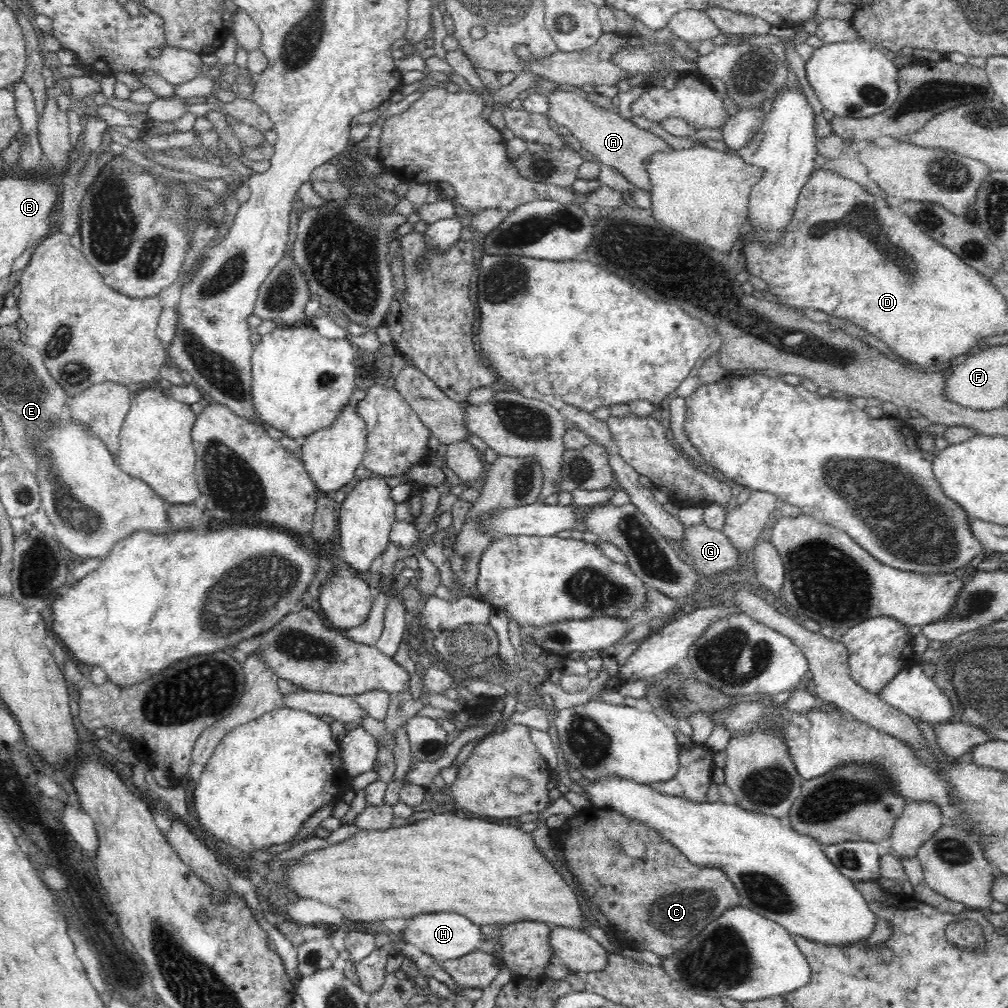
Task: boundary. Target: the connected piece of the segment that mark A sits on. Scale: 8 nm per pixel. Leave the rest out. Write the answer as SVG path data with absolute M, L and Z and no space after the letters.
M563 90L545 95L550 103L546 117L568 128L572 134L571 140L580 150L600 164L606 163L618 169L637 188L650 191L652 183L646 164L654 154L672 151L672 146L668 146L653 133L632 124L632 121L620 117L615 109L598 107L596 102L588 101L586 97Z

